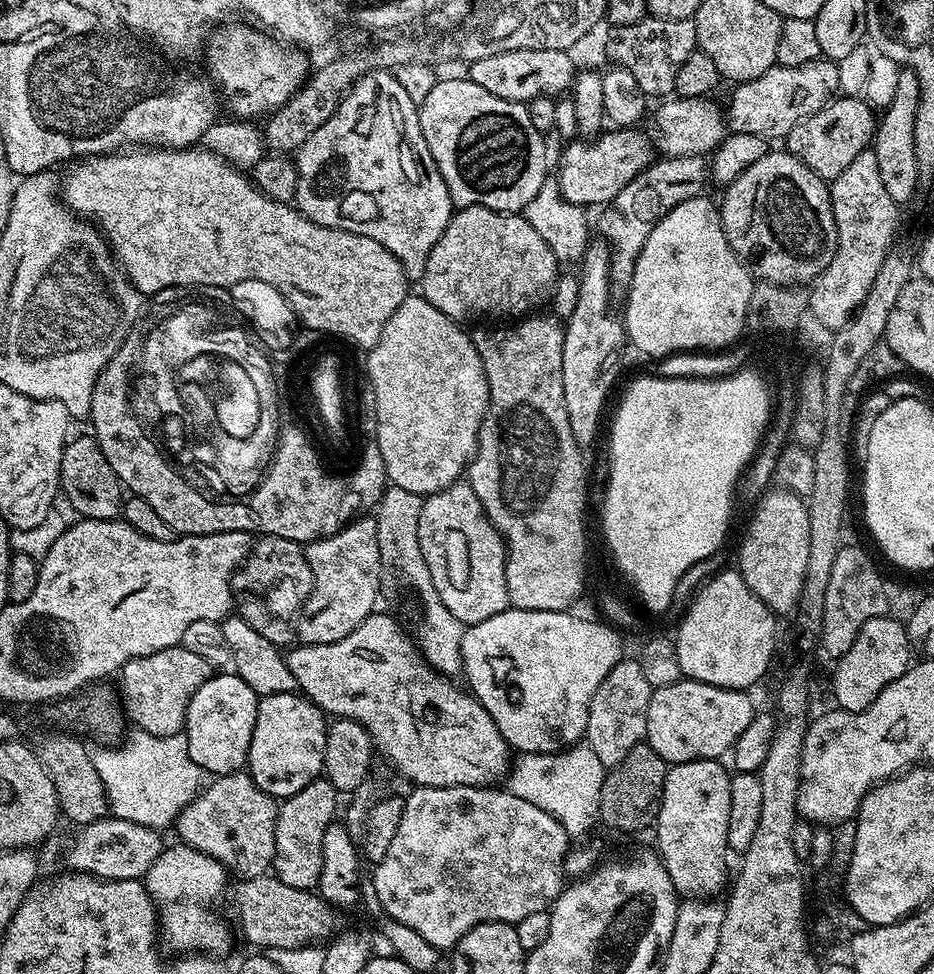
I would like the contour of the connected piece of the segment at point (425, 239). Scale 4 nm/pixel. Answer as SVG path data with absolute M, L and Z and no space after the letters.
M369 70L353 84L338 110L295 153L298 186L294 207L310 222L327 228L346 230L374 238L404 267L409 281L419 281L426 270L426 258L434 250L434 242L442 238L442 230L450 222L454 205L446 190L446 182L422 138L420 113L412 110L408 116L408 132L412 135L412 148L404 144L404 112L400 102L407 101L407 94L391 71Z

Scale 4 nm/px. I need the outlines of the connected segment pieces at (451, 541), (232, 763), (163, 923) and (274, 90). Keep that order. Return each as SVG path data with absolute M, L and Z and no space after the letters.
M457 482L445 488L442 492L433 492L431 496L425 499L422 506L422 514L418 514L418 546L422 546L422 558L426 558L426 566L430 570L430 578L434 578L434 590L438 590L438 598L442 598L442 606L446 606L446 610L450 610L450 614L454 614L454 618L458 618L458 622L462 622L466 626L469 624L477 624L478 622L486 622L495 616L505 615L509 611L508 591L506 590L506 558L508 550L504 547L504 537L500 531L490 522L490 518L484 513L482 502L478 502L478 494L474 494L467 482Z
M235 674L209 676L190 698L184 719L184 735L189 742L189 756L204 774L213 777L239 772L248 763L250 742L254 738L254 722L258 718L261 697Z
M177 843L176 848L165 847L150 866L148 875L143 877L142 883L147 888L152 902L158 913L158 932L168 943L168 948L176 954L207 954L213 958L223 957L223 952L228 952L232 948L232 932L228 929L226 921L218 918L211 909L220 900L220 895L224 892L224 887L230 879L229 873L224 865L219 864L215 858L208 856L204 852L199 852L186 844Z
M244 24L232 25L221 34L216 46L208 54L212 72L216 75L215 83L220 83L219 95L223 103L224 100L228 103L228 108L232 111L229 113L236 118L267 117L302 88L310 75L307 51L289 46L279 39L271 40L267 31L251 27L247 28Z

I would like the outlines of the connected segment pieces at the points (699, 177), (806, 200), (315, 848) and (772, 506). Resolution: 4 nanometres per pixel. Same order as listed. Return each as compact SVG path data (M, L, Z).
M664 156L653 160L651 166L642 170L638 178L630 182L612 199L611 204L603 209L604 217L600 220L599 235L612 249L612 265L609 278L616 290L627 289L632 283L634 266L638 262L638 254L642 246L646 246L646 238L650 238L650 230L674 206L686 202L690 198L701 195L705 191L704 183L710 180L710 164L703 156Z
M781 150L781 152L765 151L764 156L758 158L758 162L754 162L754 166L747 168L736 181L727 185L723 189L723 192L724 201L719 201L718 207L724 233L734 250L734 254L739 260L744 261L748 271L752 273L757 281L770 284L786 284L789 286L808 286L811 285L816 277L822 274L822 270L826 270L826 266L830 266L830 258L834 258L834 254L836 253L836 227L834 226L832 193L826 181L818 174L814 174L814 170L810 170L810 166L806 166L797 156L792 155L787 150Z
M327 778L310 781L298 794L287 797L276 809L276 833L274 834L274 874L286 886L315 889L322 874L322 837L337 819L335 786Z
M776 486L760 497L755 508L752 525L740 544L738 571L773 614L793 611L805 595L806 558L810 558L810 514L805 497Z

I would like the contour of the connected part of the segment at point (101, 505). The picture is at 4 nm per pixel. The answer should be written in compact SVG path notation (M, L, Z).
M73 435L65 443L60 467L60 486L62 496L77 513L77 517L85 520L115 520L122 512L122 485L114 474L110 462L106 462L106 454L98 446L96 437Z

